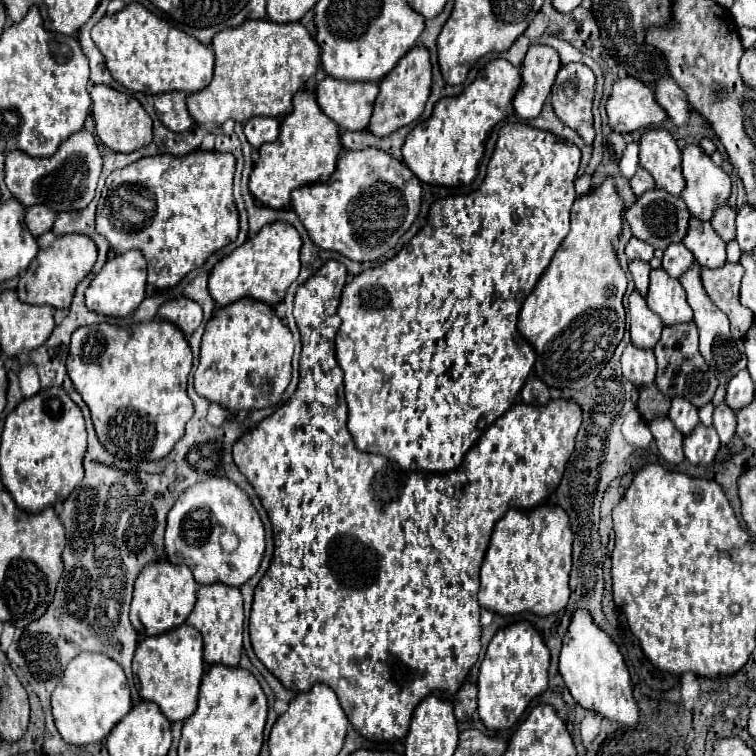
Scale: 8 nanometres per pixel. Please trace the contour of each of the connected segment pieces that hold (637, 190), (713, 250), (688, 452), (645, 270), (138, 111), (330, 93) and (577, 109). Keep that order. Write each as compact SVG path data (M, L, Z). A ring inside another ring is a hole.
M638 167L636 175L630 179L630 185L632 185L632 191L634 191L636 197L640 197L640 195L644 195L646 191L650 191L650 189L656 187L656 185L654 185L654 179L650 177L650 173L646 173L646 169L642 169L642 167Z
M690 219L684 245L692 251L700 267L720 269L726 263L726 243L714 233L710 223L698 223Z
M700 423L698 429L694 429L694 433L690 437L684 437L684 455L692 465L710 465L712 459L716 457L718 449L720 449L720 441L718 441L718 435L716 435L714 427L704 427Z
M634 261L634 263L630 263L630 273L632 273L632 279L634 279L634 285L636 285L638 293L642 297L646 297L646 293L648 293L650 265L648 263L642 263L642 261Z
M92 85L90 97L92 97L92 117L96 123L96 135L108 149L116 153L132 153L152 143L152 119L136 97L122 91L114 91L108 85Z
M326 77L316 89L316 99L320 109L340 129L362 131L370 123L378 91L378 83L352 83Z
M566 63L556 75L552 87L552 107L558 119L574 129L586 145L594 141L592 99L596 93L596 75L584 63Z

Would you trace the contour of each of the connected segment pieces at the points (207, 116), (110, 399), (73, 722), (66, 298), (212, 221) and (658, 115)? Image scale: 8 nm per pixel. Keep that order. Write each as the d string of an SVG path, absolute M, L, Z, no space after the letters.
M258 19L258 21L244 21L240 27L226 29L214 35L212 49L216 53L216 67L214 67L214 79L208 87L202 91L190 93L186 103L188 111L194 117L198 125L216 123L222 125L228 119L234 119L236 123L246 123L250 117L284 117L292 109L292 95L304 87L310 75L318 69L318 57L320 49L318 43L310 37L306 27L300 23L274 23L270 19Z
M170 321L134 325L86 325L72 333L68 375L92 413L100 443L118 459L156 461L166 457L194 415L186 393L192 351L184 333Z
M76 655L52 693L52 715L62 739L72 745L88 745L102 741L110 729L132 709L130 689L122 667L106 655Z
M68 233L54 239L50 247L44 247L38 251L26 273L18 281L18 297L24 303L30 305L50 305L50 307L70 307L72 295L76 291L76 285L92 271L96 263L98 247L96 243L82 233Z
M194 151L184 157L154 155L138 159L106 179L98 201L96 229L110 241L116 253L126 253L128 249L140 249L144 253L148 261L148 283L158 289L174 287L190 271L202 267L214 251L238 237L238 211L232 197L232 181L234 157L230 153Z
M624 77L614 83L606 111L608 125L616 133L660 127L668 119L666 111L656 103L652 89L632 77Z

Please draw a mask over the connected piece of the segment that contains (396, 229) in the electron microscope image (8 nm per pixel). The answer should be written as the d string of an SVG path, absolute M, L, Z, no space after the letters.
M376 147L360 151L346 149L338 157L336 171L326 183L302 185L292 191L292 209L300 217L314 245L318 245L320 249L338 251L352 261L374 261L390 251L398 243L400 235L412 227L420 211L420 191L420 181L414 177L414 173L390 153Z

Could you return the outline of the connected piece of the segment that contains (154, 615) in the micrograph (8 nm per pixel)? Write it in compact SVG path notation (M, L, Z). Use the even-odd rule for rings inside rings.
M168 561L146 565L134 583L134 597L130 607L130 621L134 629L140 631L138 619L144 625L144 635L160 635L182 625L196 603L196 591L198 583L194 581L190 569L186 569L186 565L172 565Z

